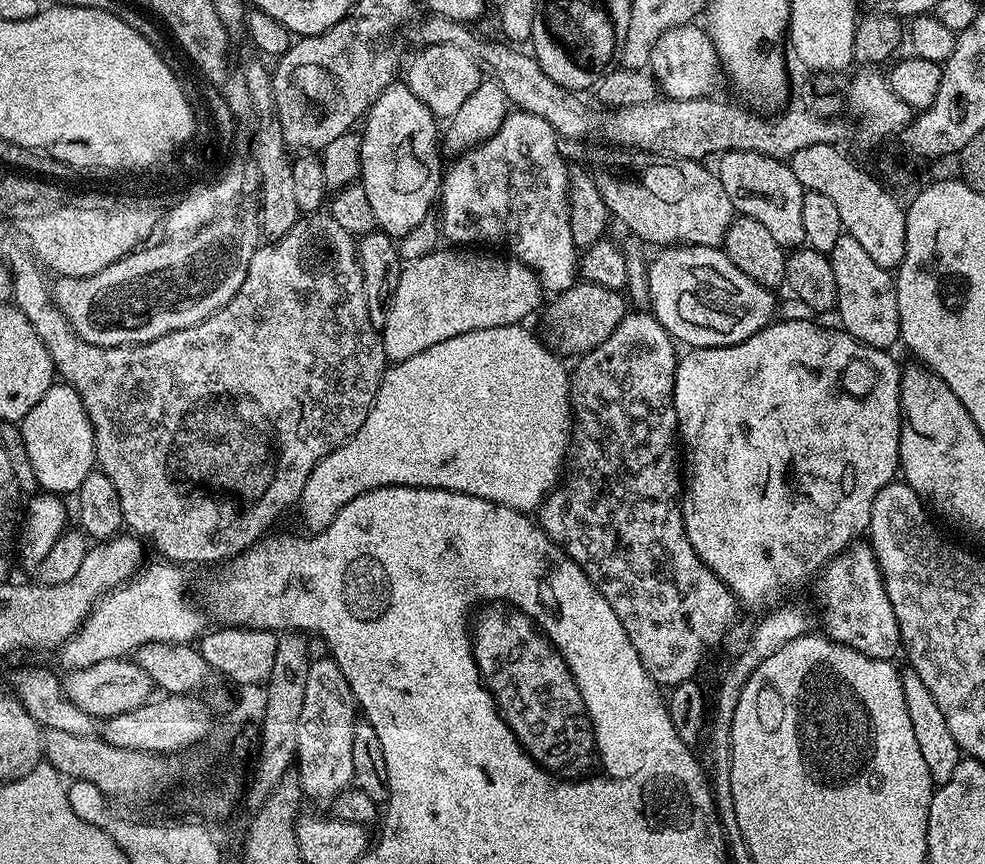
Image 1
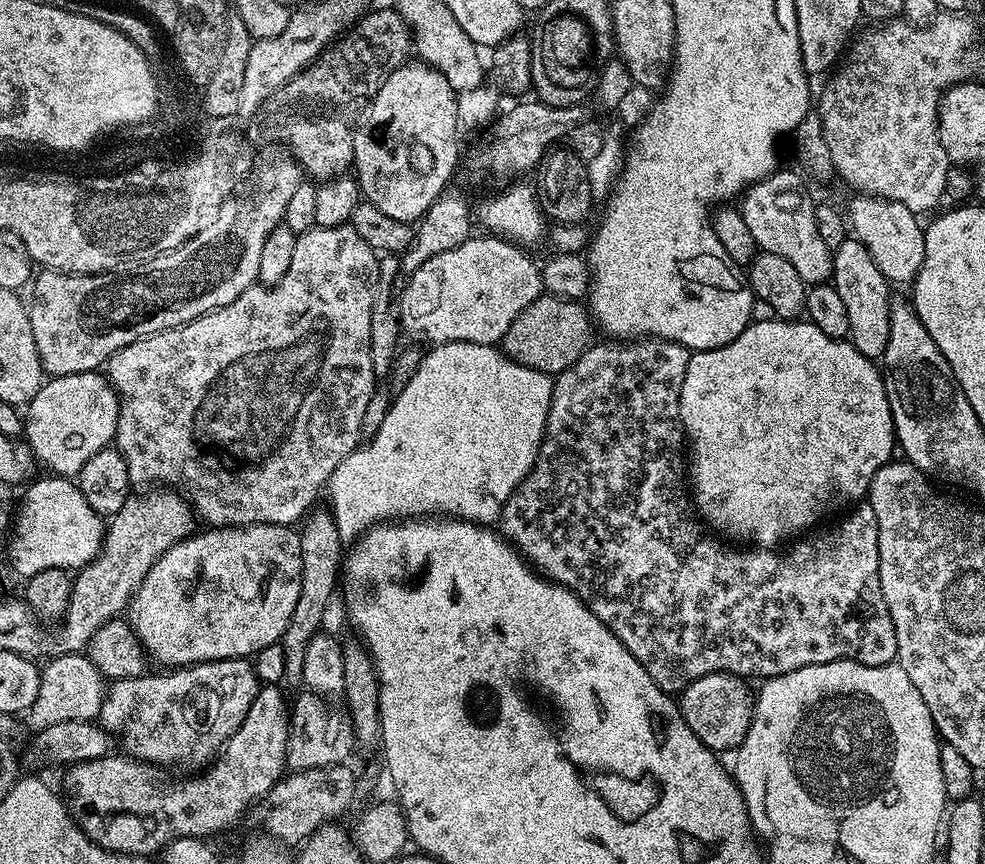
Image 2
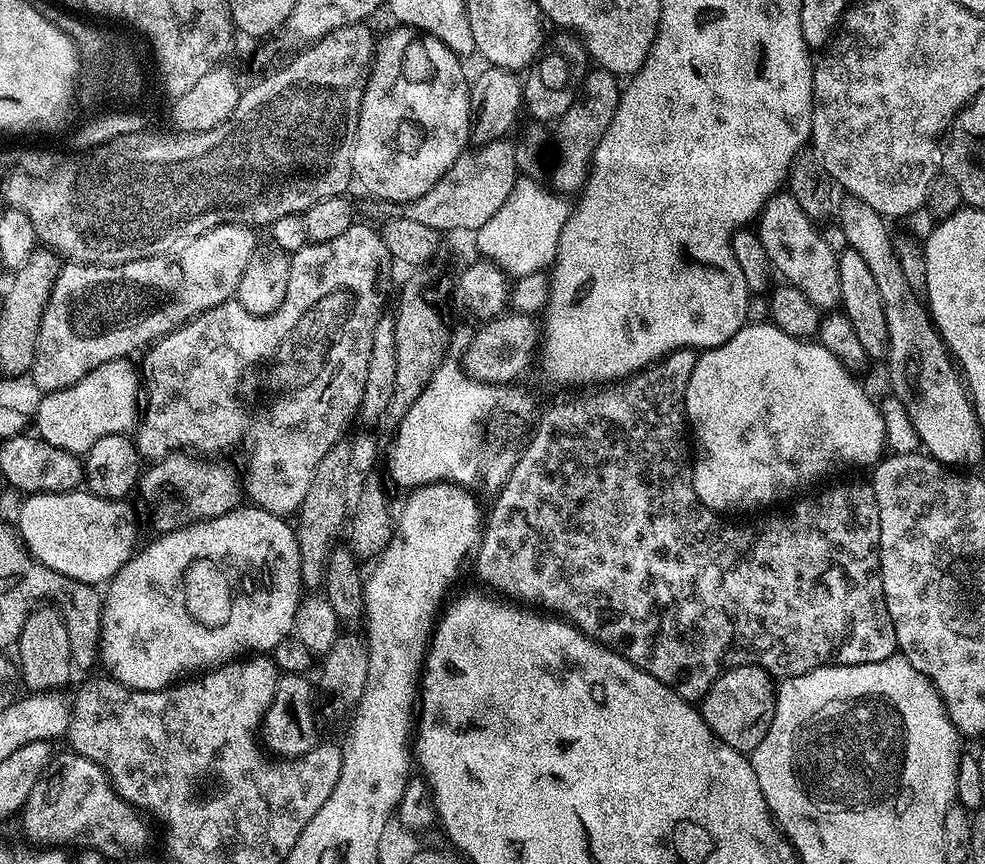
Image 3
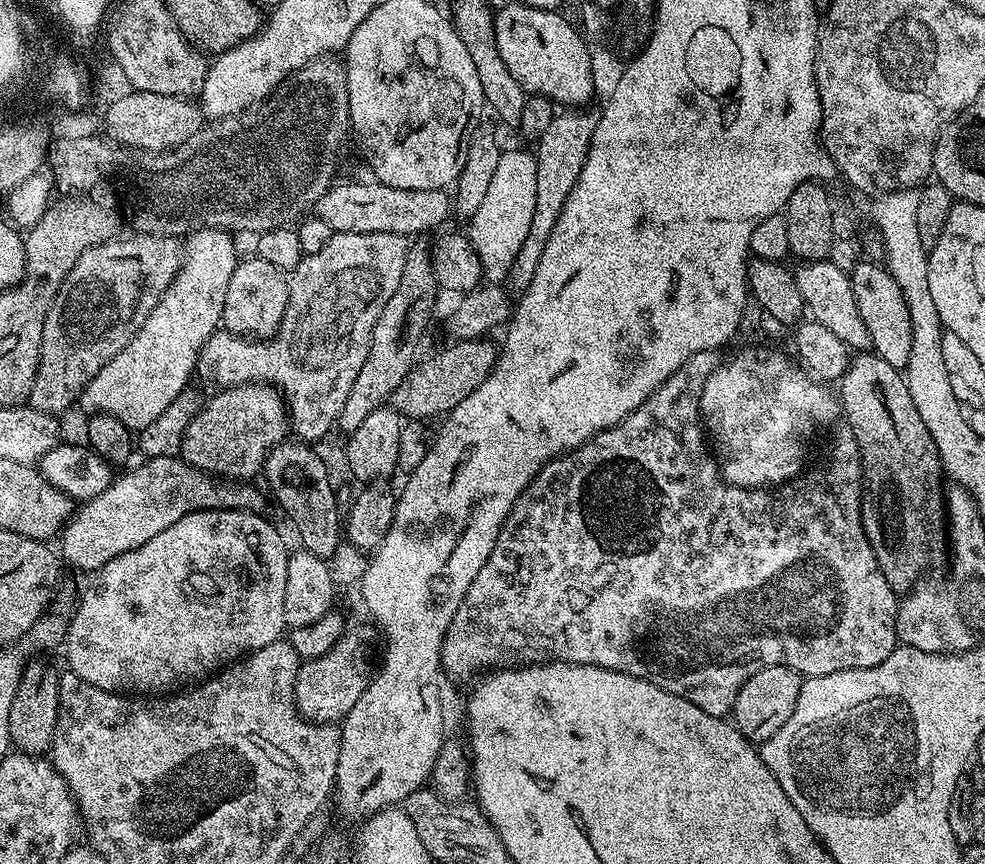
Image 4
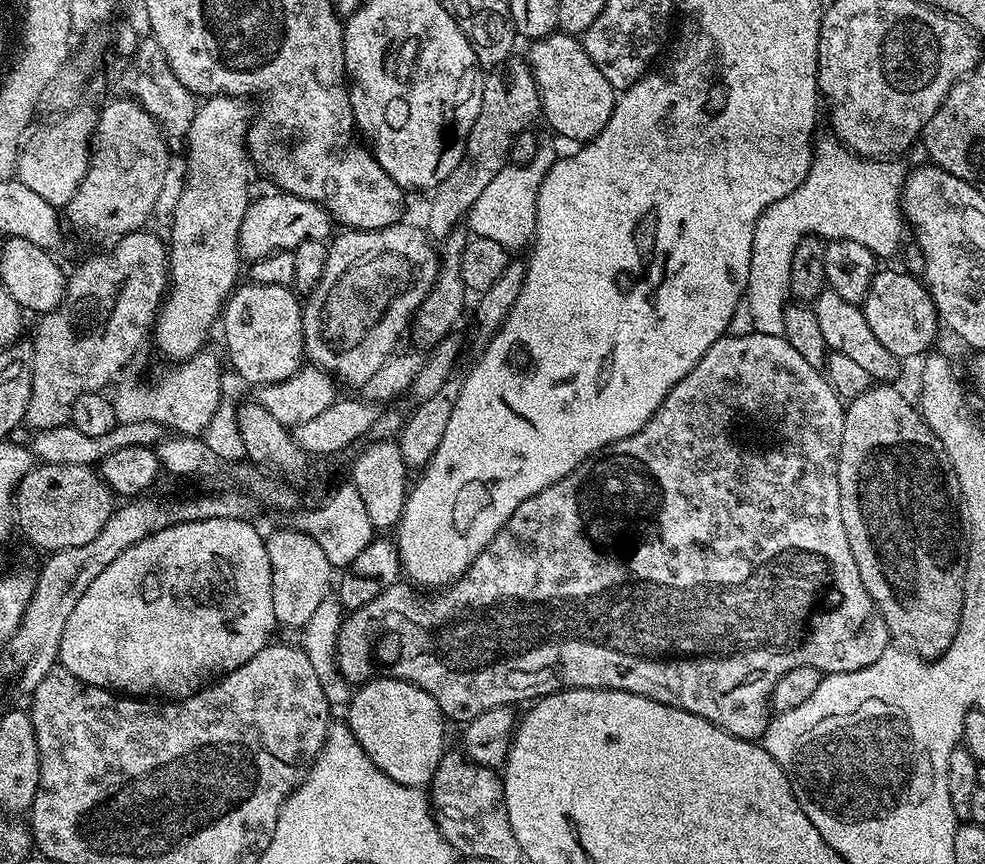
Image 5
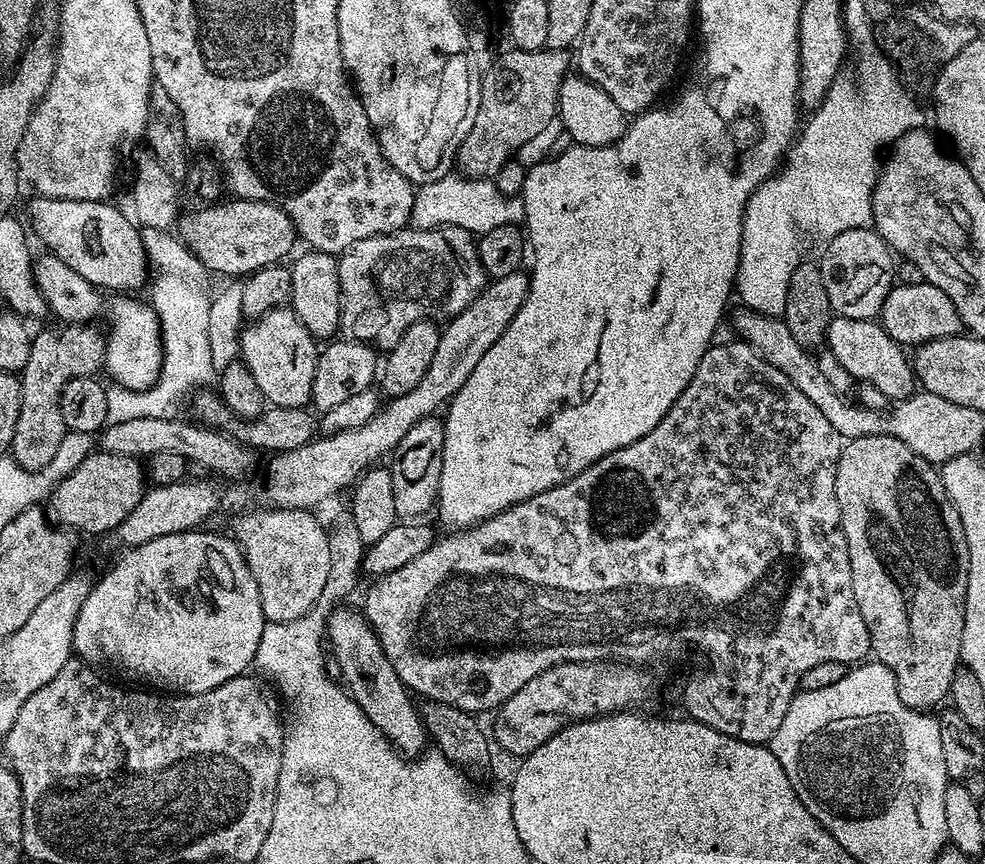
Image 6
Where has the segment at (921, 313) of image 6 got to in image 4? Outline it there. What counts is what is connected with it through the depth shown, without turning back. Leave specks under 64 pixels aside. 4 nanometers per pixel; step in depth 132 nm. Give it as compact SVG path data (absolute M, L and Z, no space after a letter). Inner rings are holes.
M867 258L861 259L850 275L854 286L854 302L858 302L858 314L862 314L866 330L870 330L871 351L890 362L890 366L907 369L912 341L912 319L898 282L888 273L883 263Z

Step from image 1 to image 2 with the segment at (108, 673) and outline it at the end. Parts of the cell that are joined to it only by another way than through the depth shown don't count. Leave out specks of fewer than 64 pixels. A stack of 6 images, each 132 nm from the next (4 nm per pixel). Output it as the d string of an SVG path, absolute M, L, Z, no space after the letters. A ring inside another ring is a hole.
M87 655L57 656L49 659L45 664L48 665L43 665L40 673L38 698L26 713L27 727L39 730L46 726L54 726L54 722L95 721L100 715L100 707L104 701L106 679L91 664Z

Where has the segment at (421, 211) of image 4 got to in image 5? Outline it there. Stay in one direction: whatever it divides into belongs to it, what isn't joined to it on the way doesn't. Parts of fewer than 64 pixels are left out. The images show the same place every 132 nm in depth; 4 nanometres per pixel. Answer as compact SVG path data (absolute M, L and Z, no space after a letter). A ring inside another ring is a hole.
M273 191L273 196L260 196L249 203L240 227L240 255L251 262L258 258L266 258L275 252L291 252L307 240L327 241L334 232L334 221L328 211L306 198L298 198L289 192Z

